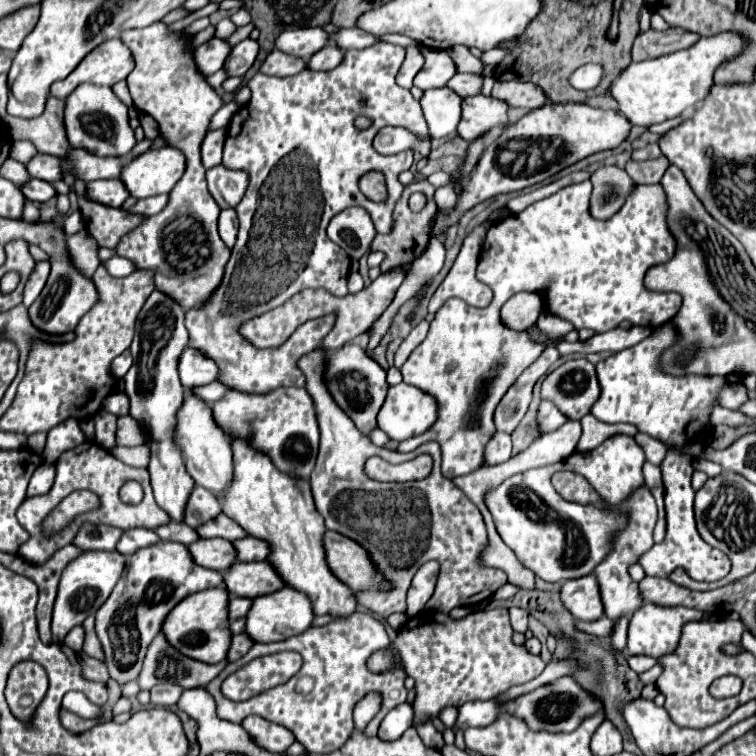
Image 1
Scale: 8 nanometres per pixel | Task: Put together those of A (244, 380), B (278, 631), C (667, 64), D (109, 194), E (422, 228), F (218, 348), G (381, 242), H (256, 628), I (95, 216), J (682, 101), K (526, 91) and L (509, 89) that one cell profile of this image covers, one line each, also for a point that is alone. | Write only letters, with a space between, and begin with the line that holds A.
A F
B H
C J
D
E G
I
K L

